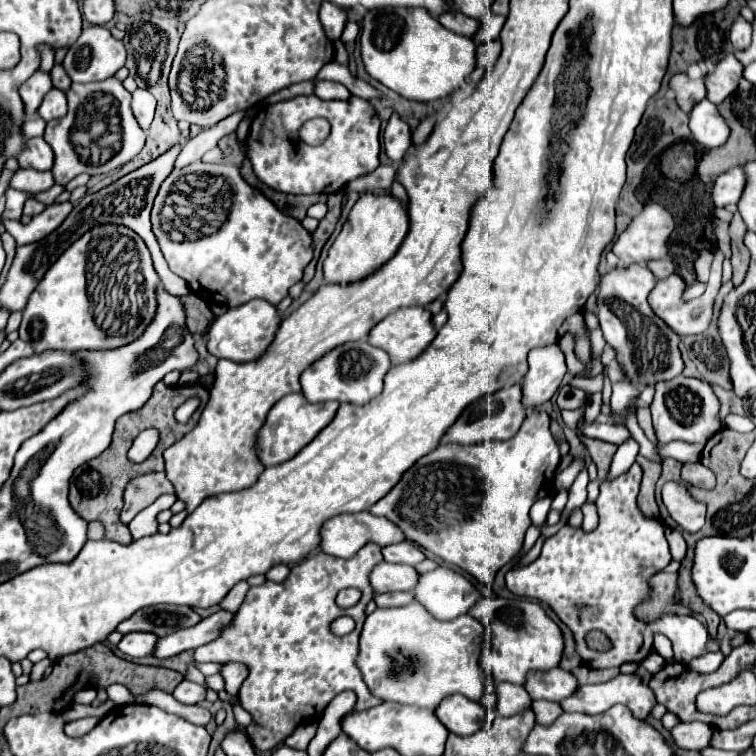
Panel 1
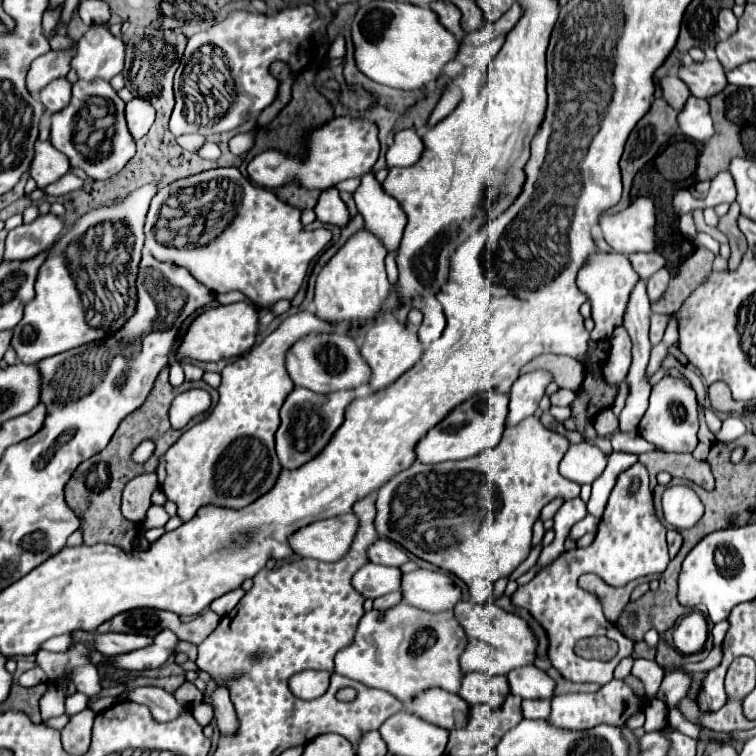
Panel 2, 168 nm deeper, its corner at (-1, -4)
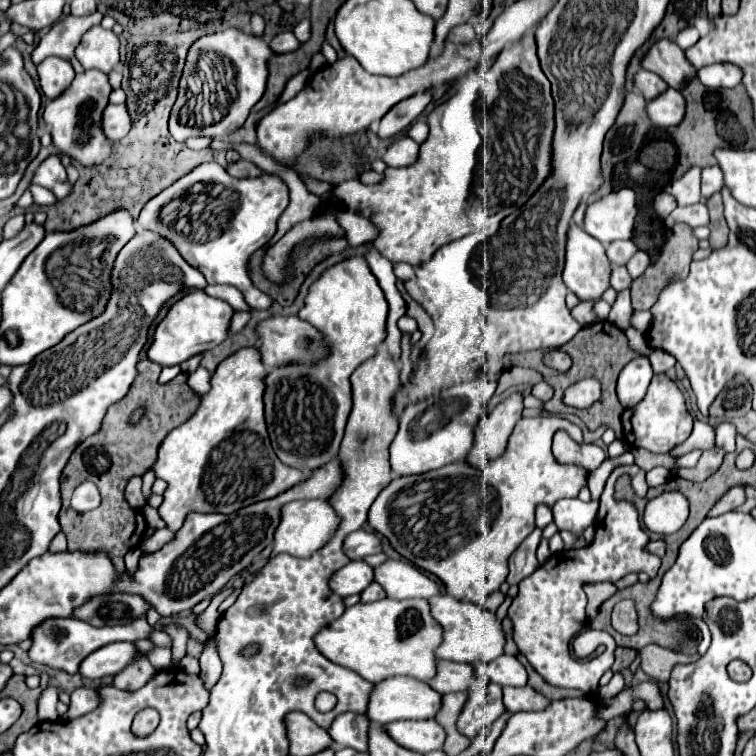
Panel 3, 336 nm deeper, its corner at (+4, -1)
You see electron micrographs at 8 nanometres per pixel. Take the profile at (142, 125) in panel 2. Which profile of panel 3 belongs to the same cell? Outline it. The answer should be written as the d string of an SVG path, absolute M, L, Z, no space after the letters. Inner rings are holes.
M108 104L104 110L104 134L108 134L108 140L118 142L124 136L128 136L132 128L132 118L128 114L126 104Z

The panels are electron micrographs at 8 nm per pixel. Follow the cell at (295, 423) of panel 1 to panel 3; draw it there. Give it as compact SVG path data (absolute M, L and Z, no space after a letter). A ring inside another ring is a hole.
M350 256L328 270L310 286L310 292L304 300L302 310L298 312L302 320L308 320L318 330L324 330L332 342L336 342L336 356L332 362L324 362L324 366L284 366L280 370L272 370L266 378L266 424L272 448L276 456L298 470L314 470L332 458L338 456L338 448L342 442L344 426L350 414L350 374L368 358L376 354L378 344L386 338L386 316L388 302L378 286L376 276L372 274L364 256Z

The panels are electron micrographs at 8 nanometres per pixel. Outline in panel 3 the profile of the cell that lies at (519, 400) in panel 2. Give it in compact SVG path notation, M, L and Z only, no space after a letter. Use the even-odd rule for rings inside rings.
M516 390L508 394L504 400L500 400L492 410L488 410L488 414L480 420L476 428L476 444L468 454L466 462L484 468L484 462L498 458L504 452L514 424L522 418L522 400L522 392Z

